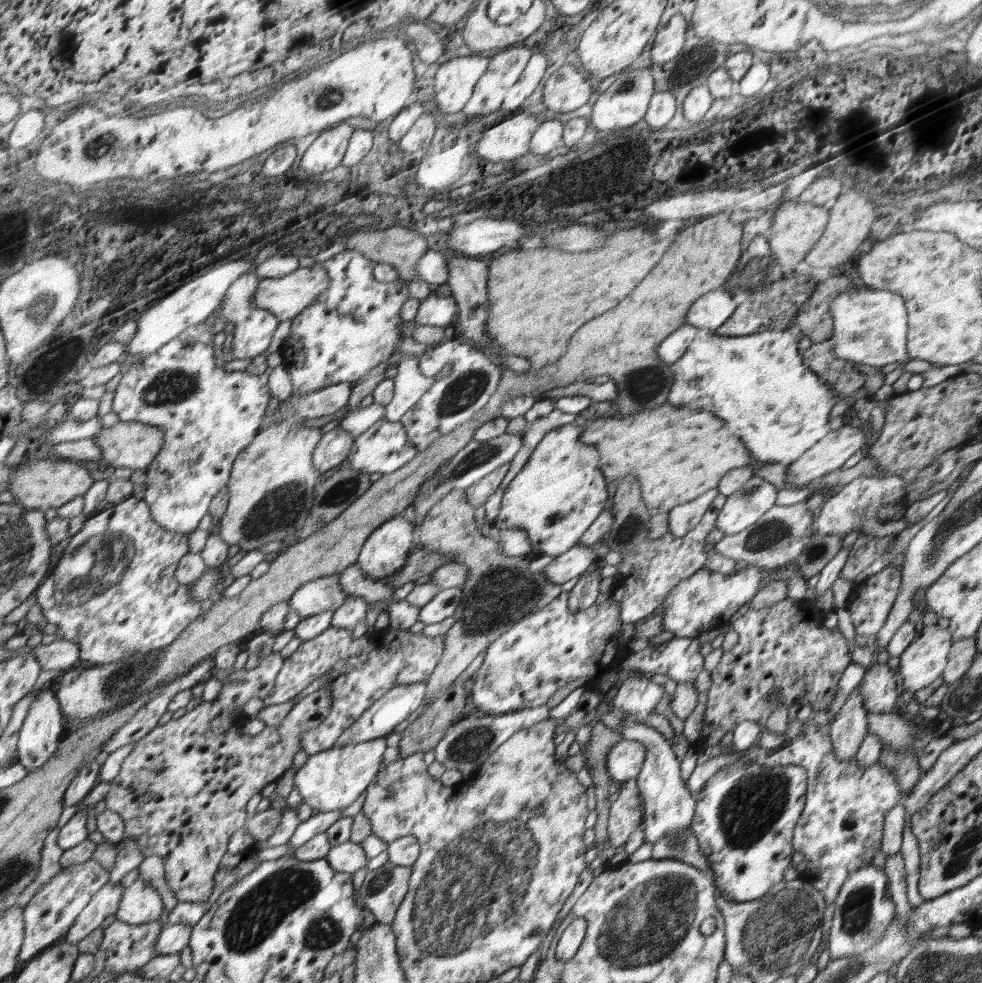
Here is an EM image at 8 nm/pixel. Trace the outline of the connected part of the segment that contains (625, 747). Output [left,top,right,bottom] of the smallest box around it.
[606,739,647,785]

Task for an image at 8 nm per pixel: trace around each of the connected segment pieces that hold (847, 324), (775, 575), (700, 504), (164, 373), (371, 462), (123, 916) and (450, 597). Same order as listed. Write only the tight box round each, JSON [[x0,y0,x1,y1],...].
[[831,290,912,367],[657,563,816,638],[668,488,718,537],[112,322,271,534],[348,418,417,475],[115,878,164,924],[418,586,462,625]]

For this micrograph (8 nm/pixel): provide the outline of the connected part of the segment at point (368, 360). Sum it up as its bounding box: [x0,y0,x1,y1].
[284,250,410,395]

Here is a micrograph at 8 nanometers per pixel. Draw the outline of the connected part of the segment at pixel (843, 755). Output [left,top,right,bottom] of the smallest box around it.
[830,679,868,762]

